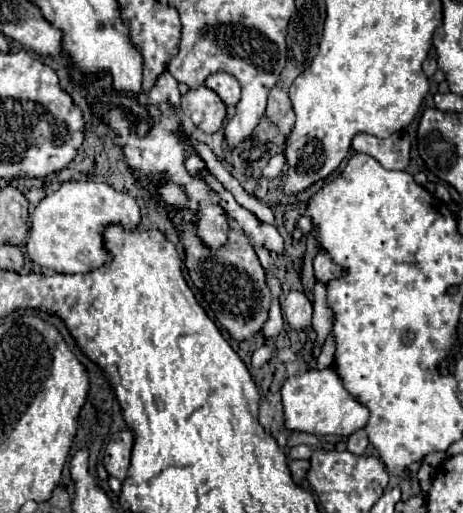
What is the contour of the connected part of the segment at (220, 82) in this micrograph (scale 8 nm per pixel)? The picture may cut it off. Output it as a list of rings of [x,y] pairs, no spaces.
[[[213,73],[213,75],[209,75],[205,85],[209,89],[213,89],[221,97],[221,101],[225,105],[235,105],[239,101],[239,97],[241,97],[239,81],[229,73]]]

